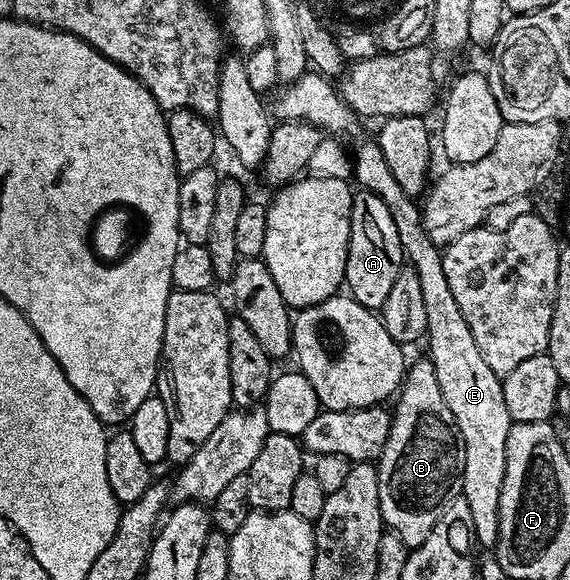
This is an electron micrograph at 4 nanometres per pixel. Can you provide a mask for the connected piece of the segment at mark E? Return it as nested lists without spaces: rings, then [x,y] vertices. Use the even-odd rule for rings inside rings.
[[[373,138],[353,148],[352,175],[355,180],[358,178],[357,186],[361,190],[376,193],[376,197],[388,205],[396,233],[400,233],[403,256],[420,277],[424,314],[428,317],[424,336],[425,342],[430,342],[428,357],[436,369],[440,393],[444,393],[444,401],[448,401],[448,409],[452,409],[452,417],[456,417],[456,425],[464,441],[461,498],[466,499],[466,511],[470,514],[475,541],[486,549],[493,549],[500,533],[500,489],[504,485],[504,457],[508,453],[508,433],[512,422],[508,405],[504,405],[502,379],[488,369],[488,361],[484,361],[476,346],[476,337],[472,337],[472,329],[468,329],[468,321],[464,321],[464,313],[460,305],[456,305],[456,297],[452,297],[448,277],[444,277],[442,251],[424,229],[421,206],[412,196],[404,193],[404,189],[400,189],[396,177],[392,177],[392,172],[388,170],[388,161],[384,161],[384,153],[380,153]]]

